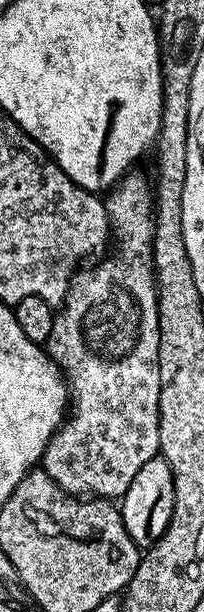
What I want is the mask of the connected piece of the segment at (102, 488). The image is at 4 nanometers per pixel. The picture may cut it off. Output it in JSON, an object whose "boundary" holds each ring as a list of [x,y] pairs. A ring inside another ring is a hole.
{"boundary":[[[129,171],[112,186],[106,197],[108,220],[114,230],[114,245],[116,241],[116,257],[105,256],[105,261],[97,260],[93,269],[81,268],[73,276],[72,287],[64,300],[62,308],[56,314],[54,331],[50,331],[50,339],[46,342],[46,352],[57,365],[68,383],[71,393],[70,416],[56,430],[50,439],[42,458],[42,468],[52,481],[65,493],[73,495],[91,495],[96,499],[120,499],[130,487],[134,475],[142,471],[142,466],[150,463],[152,457],[160,451],[160,364],[158,363],[158,343],[160,342],[160,302],[156,296],[156,275],[152,267],[152,234],[154,232],[154,189],[142,174]]]}

